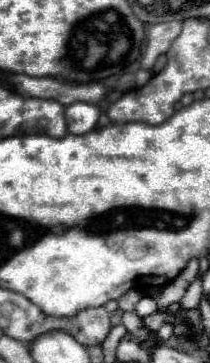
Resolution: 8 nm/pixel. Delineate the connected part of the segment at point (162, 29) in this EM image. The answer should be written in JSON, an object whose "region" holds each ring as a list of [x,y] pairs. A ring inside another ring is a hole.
{"region":[[[169,21],[169,23],[159,23],[149,27],[147,31],[149,45],[145,45],[145,53],[141,57],[141,69],[151,69],[157,57],[167,53],[173,39],[181,33],[181,25],[183,25],[181,21]]]}

